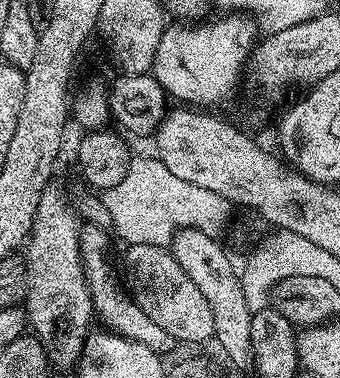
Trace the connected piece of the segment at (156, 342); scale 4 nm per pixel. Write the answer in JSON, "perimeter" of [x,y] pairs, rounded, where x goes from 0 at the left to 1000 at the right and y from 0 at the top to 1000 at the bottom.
{"perimeter":[[[274,595],[244,598],[241,698],[253,714],[253,741],[285,852],[300,852],[291,857],[309,873],[332,876],[335,884],[382,902],[400,902],[412,913],[435,913],[435,923],[462,929],[468,942],[488,944],[488,937],[518,918],[518,902],[506,892],[506,881],[482,881],[482,870],[471,870],[471,860],[459,860],[459,849],[444,849],[435,828],[424,828],[424,817],[403,812],[391,791],[371,778],[371,762],[338,698],[335,706],[324,698],[321,630],[326,632],[326,624],[303,603]]]}

